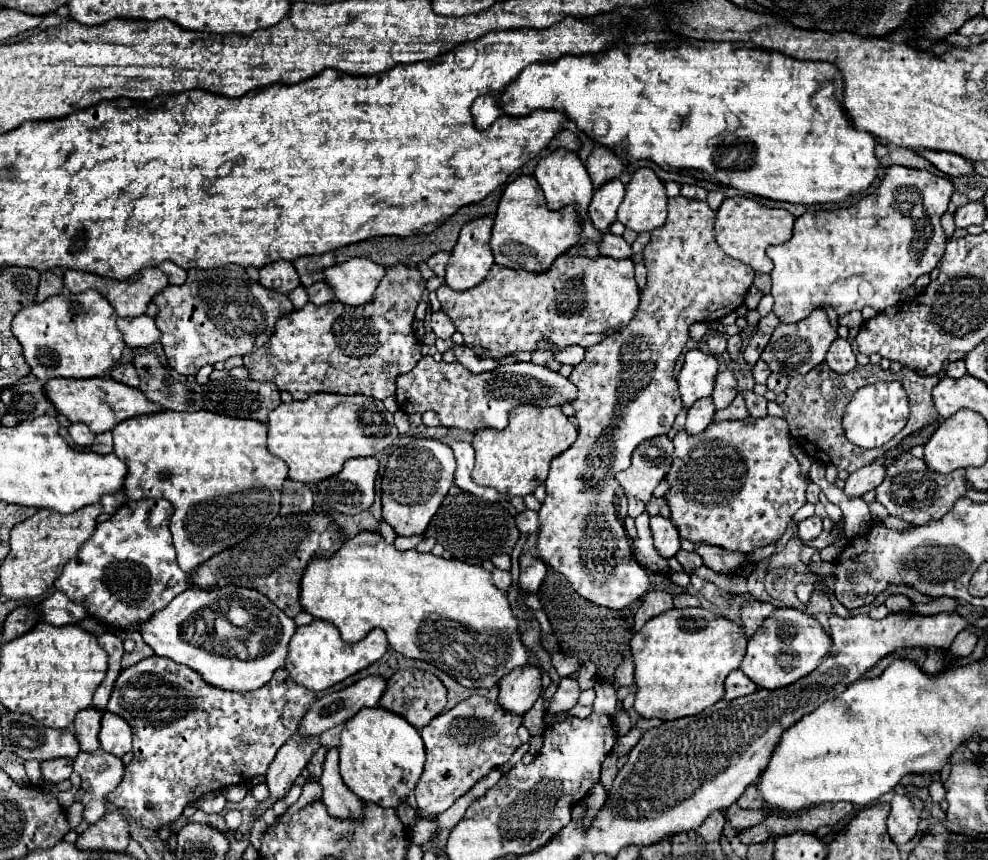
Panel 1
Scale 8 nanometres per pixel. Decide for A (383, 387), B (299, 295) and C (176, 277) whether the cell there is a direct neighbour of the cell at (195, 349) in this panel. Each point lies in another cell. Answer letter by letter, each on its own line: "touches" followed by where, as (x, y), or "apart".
A: touches (271, 334)
B: touches (291, 302)
C: touches (180, 285)

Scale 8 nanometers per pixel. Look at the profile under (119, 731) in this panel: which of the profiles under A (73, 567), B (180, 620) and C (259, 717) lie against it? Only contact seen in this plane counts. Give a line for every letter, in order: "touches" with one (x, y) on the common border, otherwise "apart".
A: apart
B: apart
C: touches (127, 723)

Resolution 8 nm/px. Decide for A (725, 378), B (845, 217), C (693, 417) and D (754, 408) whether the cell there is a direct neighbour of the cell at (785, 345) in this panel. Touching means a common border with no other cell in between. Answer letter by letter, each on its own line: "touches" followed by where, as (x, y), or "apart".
A: apart
B: touches (803, 318)
C: apart
D: apart

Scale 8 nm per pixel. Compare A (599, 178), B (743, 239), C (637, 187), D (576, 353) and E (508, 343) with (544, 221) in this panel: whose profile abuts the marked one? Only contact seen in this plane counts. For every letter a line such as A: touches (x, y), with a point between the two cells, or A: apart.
A: apart
B: apart
C: apart
D: apart
E: touches (527, 270)

